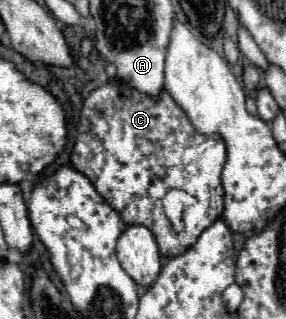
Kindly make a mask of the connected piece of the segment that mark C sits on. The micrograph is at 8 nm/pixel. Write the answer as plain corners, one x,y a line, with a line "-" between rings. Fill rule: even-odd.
109,80
87,96
77,132
71,164
93,182
97,192
115,208
123,222
147,226
163,256
173,258
183,254
197,242
199,234
221,216
225,196
221,186
225,142
219,134
213,134
211,138
215,144
205,144
209,138
193,128
187,114
175,104
167,90
157,98
151,98
125,86
121,80
-
189,150
197,150
193,162
187,160
-
173,188
185,190
199,202
197,222
189,222
181,234
171,228
161,204
165,194

